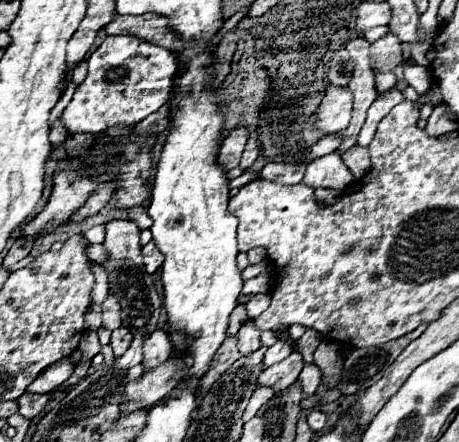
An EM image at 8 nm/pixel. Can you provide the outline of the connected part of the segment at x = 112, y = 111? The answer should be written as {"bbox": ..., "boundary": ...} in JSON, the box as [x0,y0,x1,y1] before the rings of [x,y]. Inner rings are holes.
{"bbox":[64,35,176,133],"boundary":[[[114,35],[106,37],[106,41],[92,53],[88,59],[88,77],[82,85],[76,87],[76,93],[68,107],[64,109],[64,123],[70,133],[100,133],[108,127],[116,125],[136,125],[150,113],[156,113],[168,99],[172,91],[172,77],[176,75],[176,55],[158,45],[148,45],[138,37]]]}

